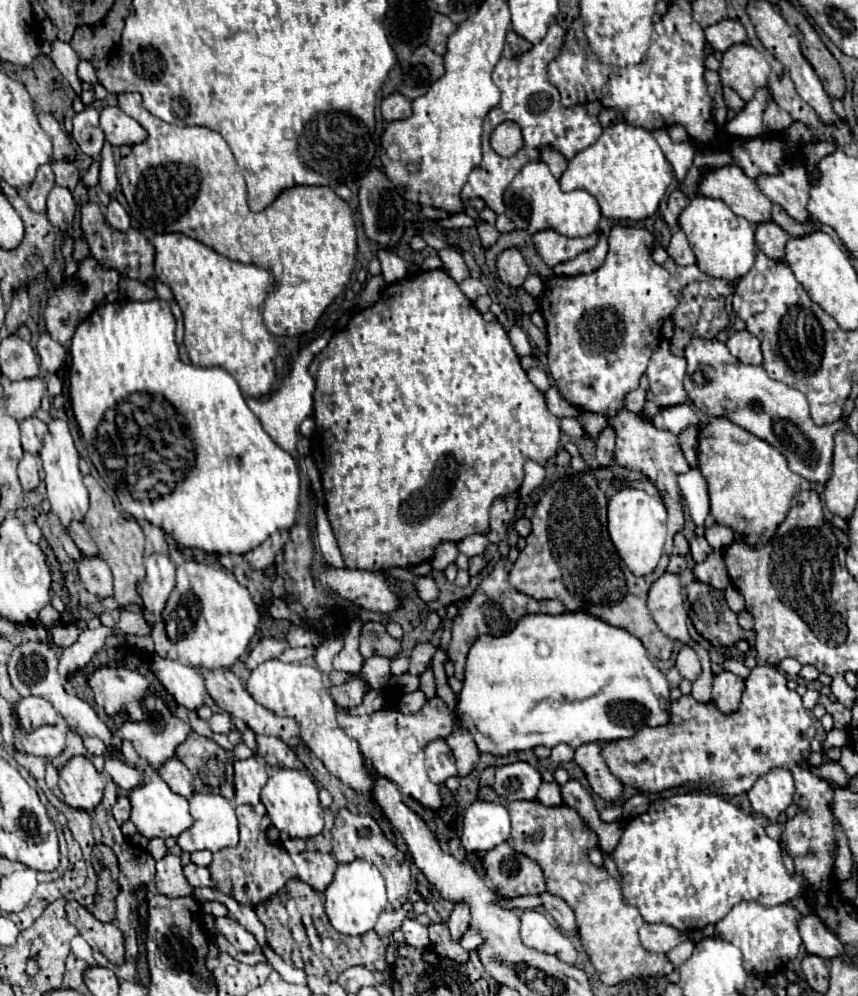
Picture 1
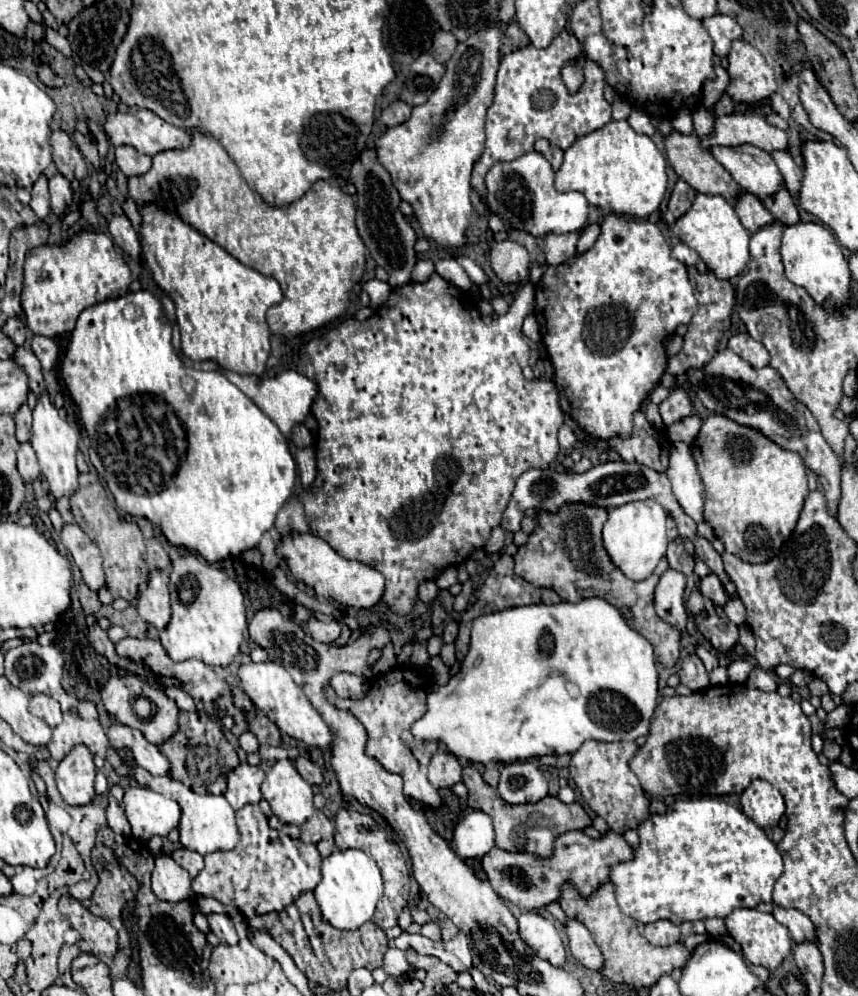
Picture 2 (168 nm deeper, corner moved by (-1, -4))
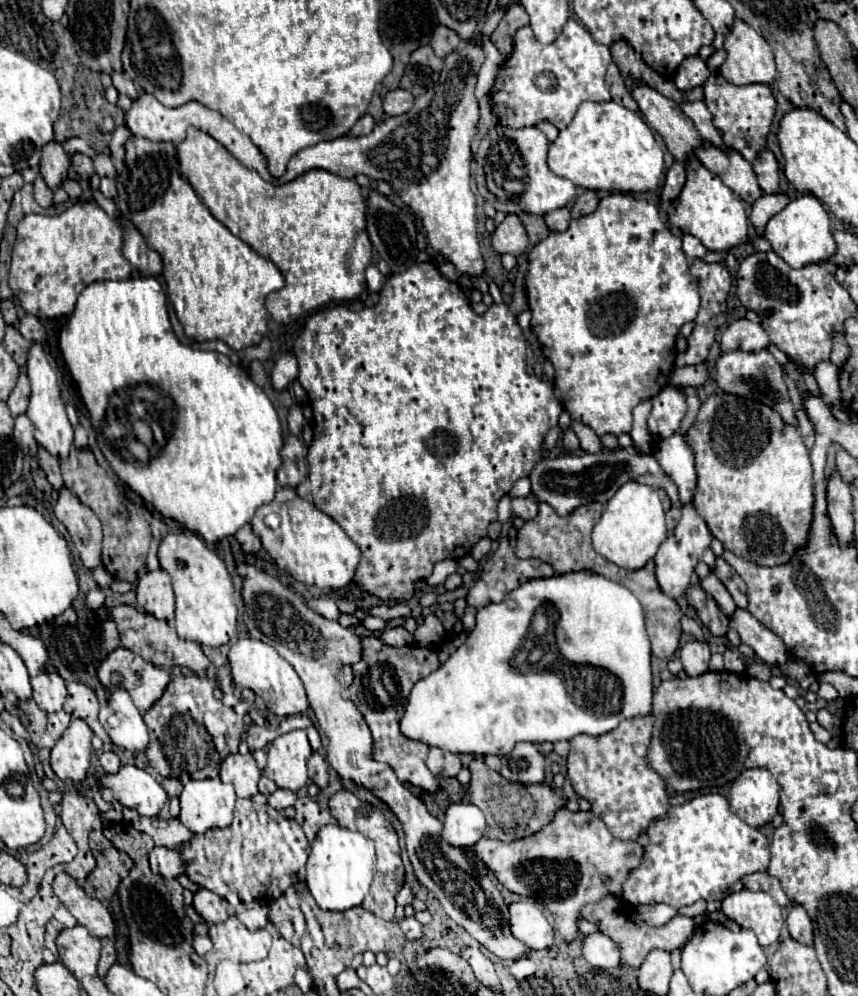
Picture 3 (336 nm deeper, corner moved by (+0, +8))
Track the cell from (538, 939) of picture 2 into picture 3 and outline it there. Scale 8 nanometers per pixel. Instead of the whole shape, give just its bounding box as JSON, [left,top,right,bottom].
[510,898,554,950]

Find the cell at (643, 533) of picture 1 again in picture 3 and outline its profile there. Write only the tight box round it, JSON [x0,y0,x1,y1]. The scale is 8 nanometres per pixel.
[592,482,666,570]

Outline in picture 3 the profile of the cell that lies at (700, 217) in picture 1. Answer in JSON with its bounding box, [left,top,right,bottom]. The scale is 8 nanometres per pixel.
[668,156,748,250]

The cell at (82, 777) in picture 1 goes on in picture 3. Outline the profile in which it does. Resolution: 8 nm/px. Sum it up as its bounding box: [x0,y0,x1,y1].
[50,718,92,782]

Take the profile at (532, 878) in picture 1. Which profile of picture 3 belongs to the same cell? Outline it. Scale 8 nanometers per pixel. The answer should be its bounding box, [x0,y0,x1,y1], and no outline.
[474,808,644,944]

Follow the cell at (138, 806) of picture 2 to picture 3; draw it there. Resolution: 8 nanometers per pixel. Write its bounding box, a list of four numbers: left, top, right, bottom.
[96,764,168,816]

